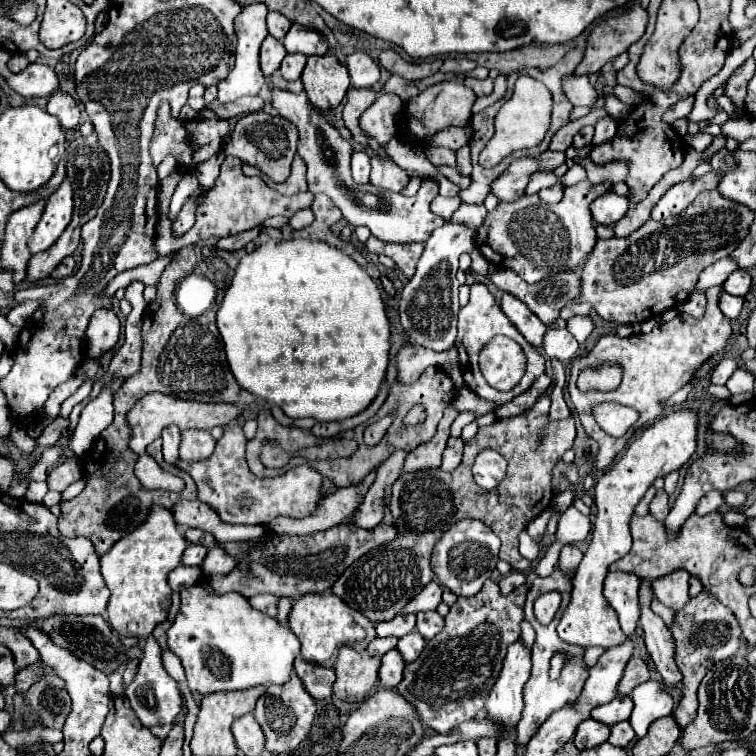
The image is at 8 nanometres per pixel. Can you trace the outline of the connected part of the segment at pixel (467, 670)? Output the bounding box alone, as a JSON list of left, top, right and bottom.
[396,579,528,735]

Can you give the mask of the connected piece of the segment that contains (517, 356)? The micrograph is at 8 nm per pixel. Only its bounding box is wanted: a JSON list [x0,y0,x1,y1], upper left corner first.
[480,335,526,391]

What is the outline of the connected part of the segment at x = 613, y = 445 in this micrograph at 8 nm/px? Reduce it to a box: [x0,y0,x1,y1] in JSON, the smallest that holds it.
[568,287,732,471]

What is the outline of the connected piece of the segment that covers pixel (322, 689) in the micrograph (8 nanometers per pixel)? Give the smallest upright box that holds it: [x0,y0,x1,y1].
[294,657,336,699]

